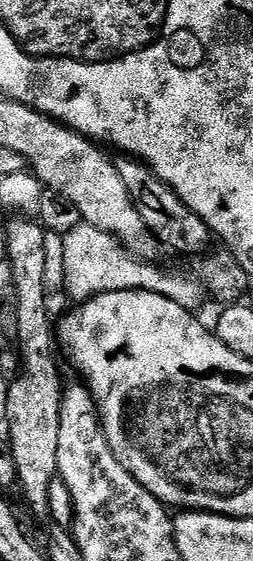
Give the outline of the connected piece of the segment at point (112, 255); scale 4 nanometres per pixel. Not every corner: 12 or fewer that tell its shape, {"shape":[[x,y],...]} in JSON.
{"shape":[[82,222],[60,240],[65,291],[159,293],[196,312],[199,279],[129,254]]}

